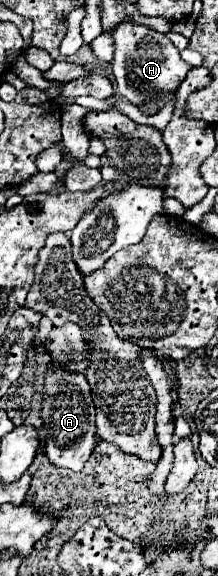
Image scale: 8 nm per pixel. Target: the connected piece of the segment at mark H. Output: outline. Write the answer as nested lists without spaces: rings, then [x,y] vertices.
[[[120,23],[112,37],[116,41],[116,53],[114,53],[114,77],[116,77],[116,91],[118,95],[124,95],[132,105],[144,105],[150,101],[166,101],[166,95],[154,95],[154,93],[168,93],[172,95],[178,85],[186,79],[186,73],[192,69],[182,57],[180,51],[172,45],[172,41],[156,31],[150,31],[144,25],[134,23]]]

